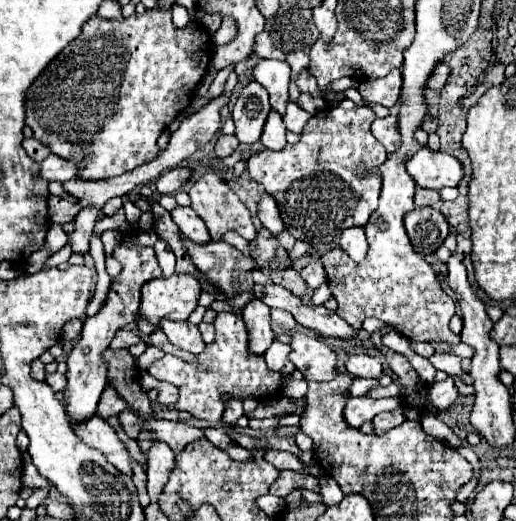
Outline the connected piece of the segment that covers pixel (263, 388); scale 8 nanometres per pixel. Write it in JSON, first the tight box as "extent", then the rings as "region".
{"extent":[148,313,282,421],"region":[[[218,313],[216,321],[216,337],[212,343],[206,345],[206,349],[196,355],[196,361],[184,361],[172,353],[166,353],[162,359],[154,361],[148,367],[148,373],[156,379],[174,383],[180,389],[180,397],[176,403],[166,405],[166,409],[177,409],[178,411],[188,411],[198,419],[206,419],[206,421],[222,421],[224,409],[226,409],[226,401],[222,399],[224,395],[234,397],[234,399],[256,399],[256,401],[268,401],[274,399],[280,391],[280,381],[282,375],[268,371],[264,357],[256,355],[248,349],[248,329],[242,321],[242,317],[234,315],[234,313]]]}

